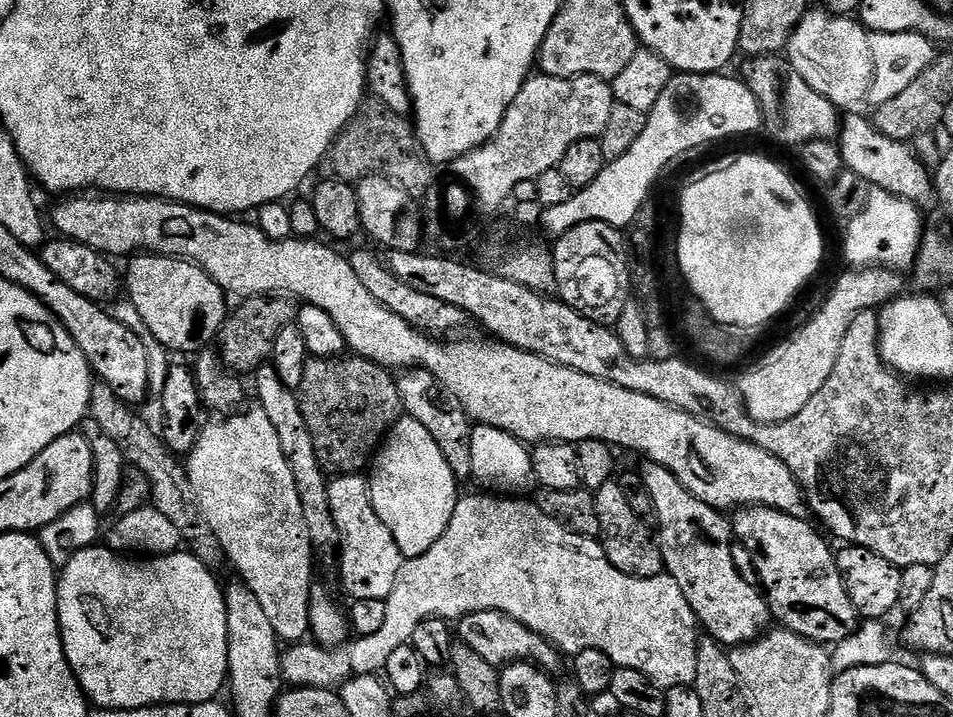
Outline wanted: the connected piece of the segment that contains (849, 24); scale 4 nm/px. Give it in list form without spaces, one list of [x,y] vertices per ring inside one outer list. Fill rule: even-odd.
[[[810,10],[798,22],[798,26],[792,31],[792,36],[788,39],[786,49],[786,59],[818,94],[822,94],[831,104],[836,105],[840,110],[852,110],[856,104],[864,104],[868,99],[868,91],[874,78],[874,50],[871,46],[871,35],[867,28],[860,23],[859,19],[852,16],[834,16],[827,10]]]

